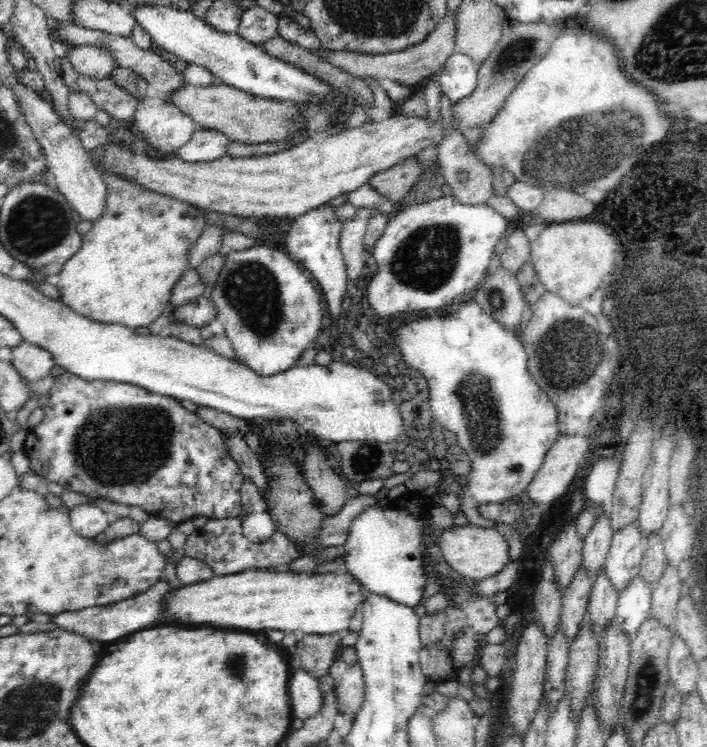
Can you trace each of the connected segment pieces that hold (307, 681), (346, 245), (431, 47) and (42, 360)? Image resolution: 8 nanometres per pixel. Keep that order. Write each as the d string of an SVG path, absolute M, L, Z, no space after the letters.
M297 665L290 672L289 695L293 718L302 720L318 714L324 702L318 679Z
M358 208L356 216L342 224L339 240L340 250L344 258L347 276L354 282L360 278L360 274L366 272L363 267L364 258L362 256L364 235L366 234L368 217L376 211L378 210L375 208Z
M448 13L441 23L426 36L425 40L416 46L385 55L360 54L352 51L331 51L323 49L316 53L321 60L330 62L333 66L357 77L370 77L378 80L387 79L398 84L413 86L429 79L436 71L443 68L448 57L454 53L454 38L456 38L456 15Z
M23 341L18 346L12 347L11 351L13 365L17 367L18 373L27 383L40 380L43 376L50 374L50 370L54 368L52 353L40 346Z

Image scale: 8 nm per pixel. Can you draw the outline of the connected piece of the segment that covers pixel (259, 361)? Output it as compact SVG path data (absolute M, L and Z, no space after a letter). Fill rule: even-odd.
M256 246L241 251L234 250L226 256L227 262L209 297L216 306L217 318L226 329L224 335L235 350L235 360L263 377L285 373L297 364L300 354L309 348L308 344L312 344L322 329L326 308L321 290L316 290L316 284L304 274L304 269L300 270L300 264L290 260L280 250Z

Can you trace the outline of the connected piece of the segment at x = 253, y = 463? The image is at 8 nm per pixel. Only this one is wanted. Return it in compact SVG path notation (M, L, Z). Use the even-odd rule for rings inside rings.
M223 430L222 434L225 434L225 438L228 438L228 451L233 455L234 461L238 463L238 468L242 471L242 474L252 480L259 488L260 495L264 494L268 490L268 477L264 473L262 460L256 452L248 447L244 437L237 434L227 434Z

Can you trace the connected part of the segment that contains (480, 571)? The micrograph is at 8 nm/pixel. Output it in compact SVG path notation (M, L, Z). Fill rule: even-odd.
M465 523L454 525L441 532L437 546L446 562L456 572L471 580L479 581L494 576L510 562L508 542L491 524L487 528Z

